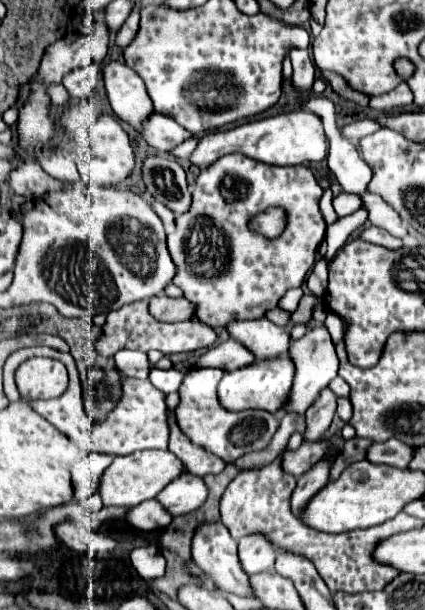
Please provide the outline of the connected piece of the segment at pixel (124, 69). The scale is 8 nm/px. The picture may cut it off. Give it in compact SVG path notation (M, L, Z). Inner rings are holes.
M112 58L104 62L100 72L104 76L108 100L114 114L138 130L146 114L154 112L142 78L130 66L126 66L126 62Z

